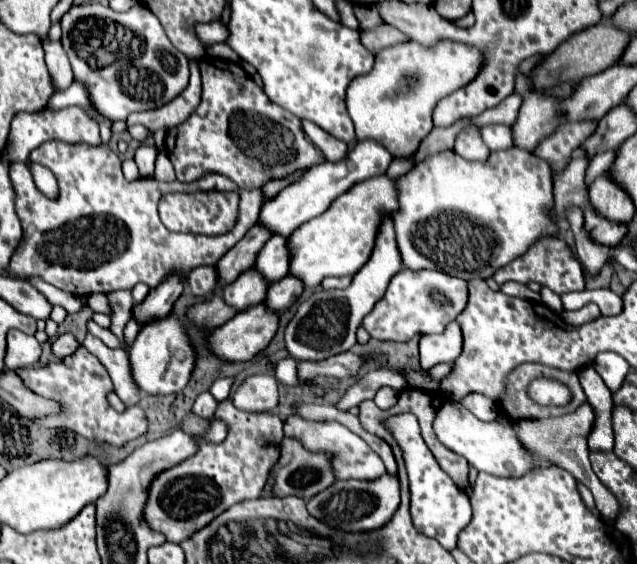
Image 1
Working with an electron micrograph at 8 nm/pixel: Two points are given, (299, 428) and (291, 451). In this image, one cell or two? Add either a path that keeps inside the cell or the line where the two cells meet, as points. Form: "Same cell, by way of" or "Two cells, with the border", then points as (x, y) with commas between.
Two cells, with the border (285, 437), (301, 440), (302, 444), (311, 451), (331, 453), (333, 455), (331, 465), (333, 465), (337, 480)

